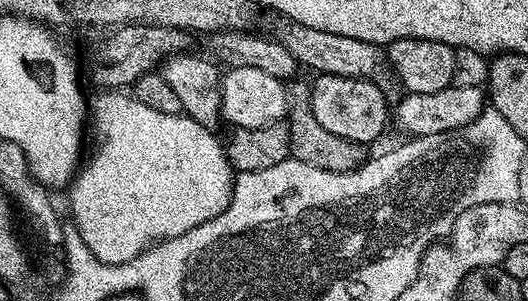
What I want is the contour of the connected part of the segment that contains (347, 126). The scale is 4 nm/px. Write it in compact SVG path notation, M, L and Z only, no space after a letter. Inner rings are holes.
M325 73L314 79L316 81L311 85L313 112L326 130L342 139L360 143L375 141L382 135L383 128L387 125L387 117L389 121L388 94L384 90L378 89L371 81L345 75Z

